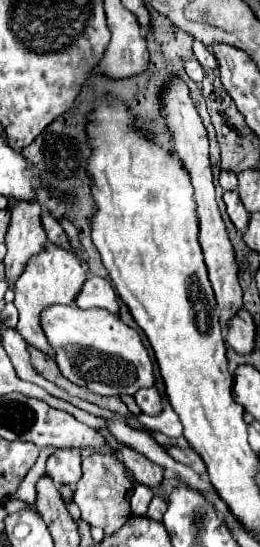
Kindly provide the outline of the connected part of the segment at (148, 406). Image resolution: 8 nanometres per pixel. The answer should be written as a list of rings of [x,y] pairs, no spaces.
[[[155,386],[137,390],[137,394],[135,394],[135,402],[141,406],[143,414],[149,414],[149,416],[155,416],[155,414],[159,414],[159,412],[163,410],[161,396],[159,396],[159,392],[157,392]]]

